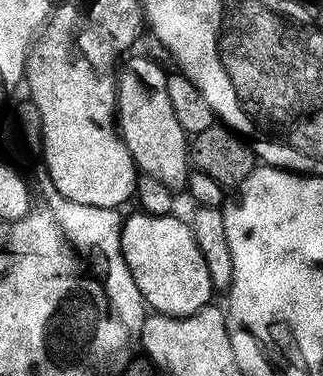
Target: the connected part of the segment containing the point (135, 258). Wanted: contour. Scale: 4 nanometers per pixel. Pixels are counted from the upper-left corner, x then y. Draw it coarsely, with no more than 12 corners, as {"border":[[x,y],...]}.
{"border":[[135,210],[121,250],[144,305],[197,314],[213,300],[190,223]]}

